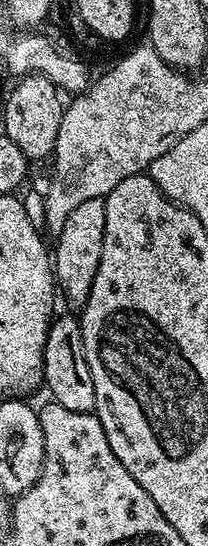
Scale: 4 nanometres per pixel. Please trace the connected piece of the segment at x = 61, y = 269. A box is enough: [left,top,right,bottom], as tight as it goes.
[53,199,105,308]

